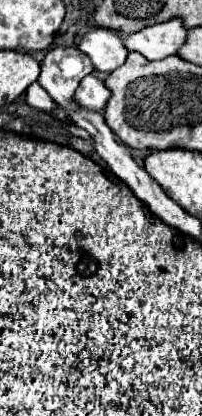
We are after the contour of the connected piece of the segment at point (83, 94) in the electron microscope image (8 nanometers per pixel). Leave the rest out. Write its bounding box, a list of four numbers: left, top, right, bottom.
[75,75,111,113]

